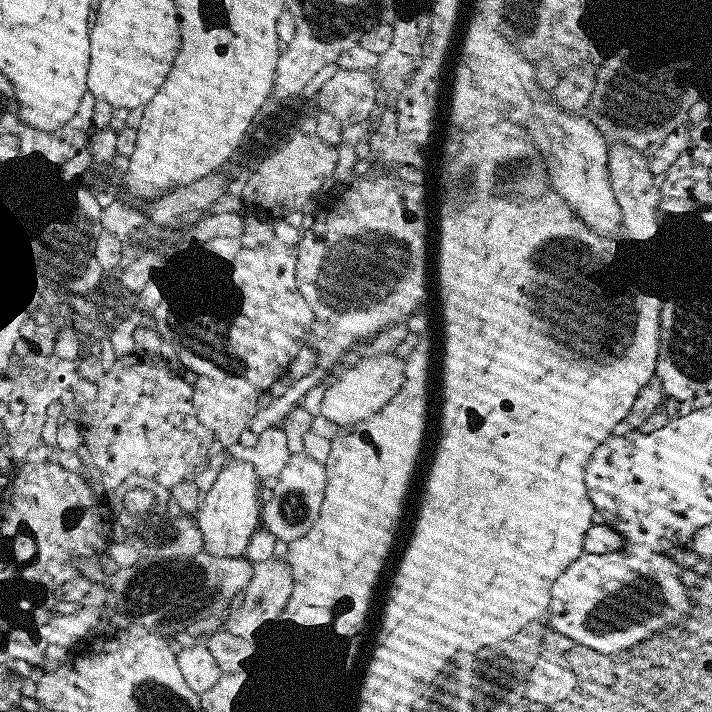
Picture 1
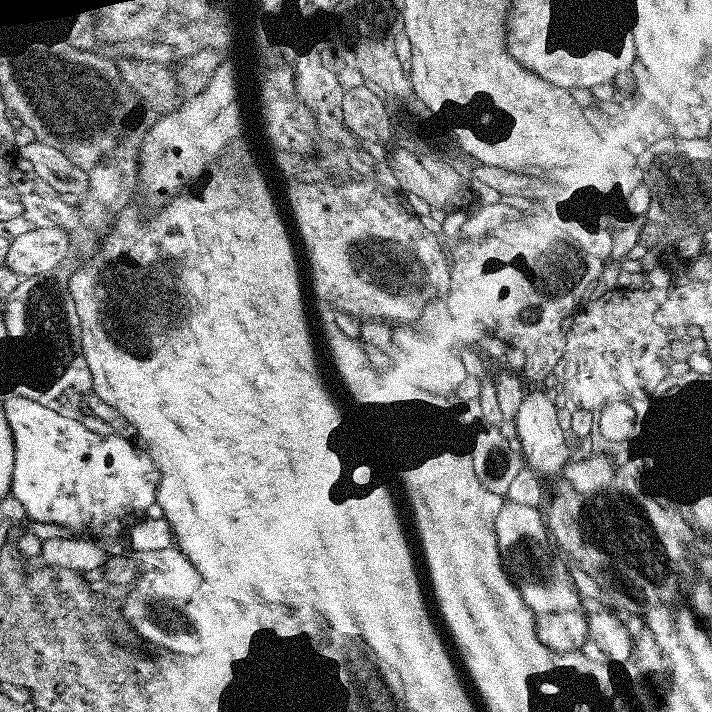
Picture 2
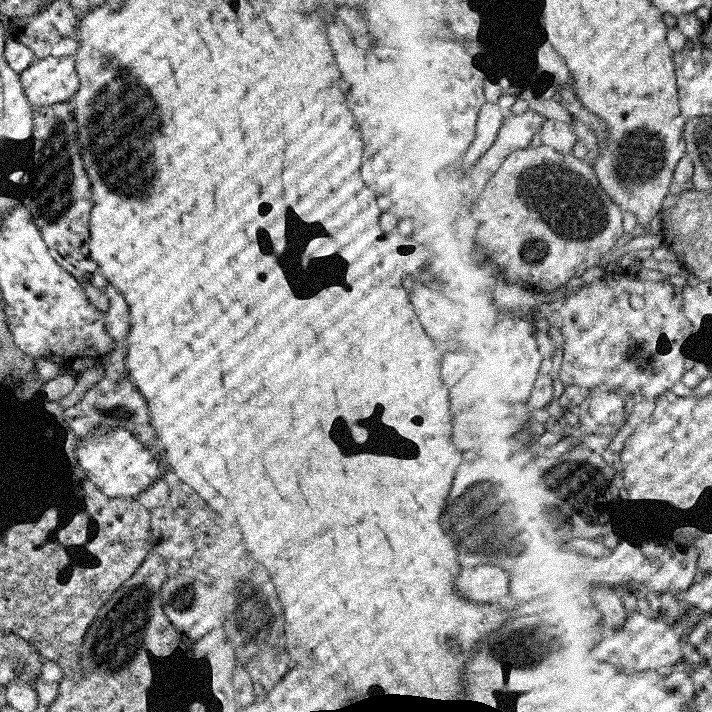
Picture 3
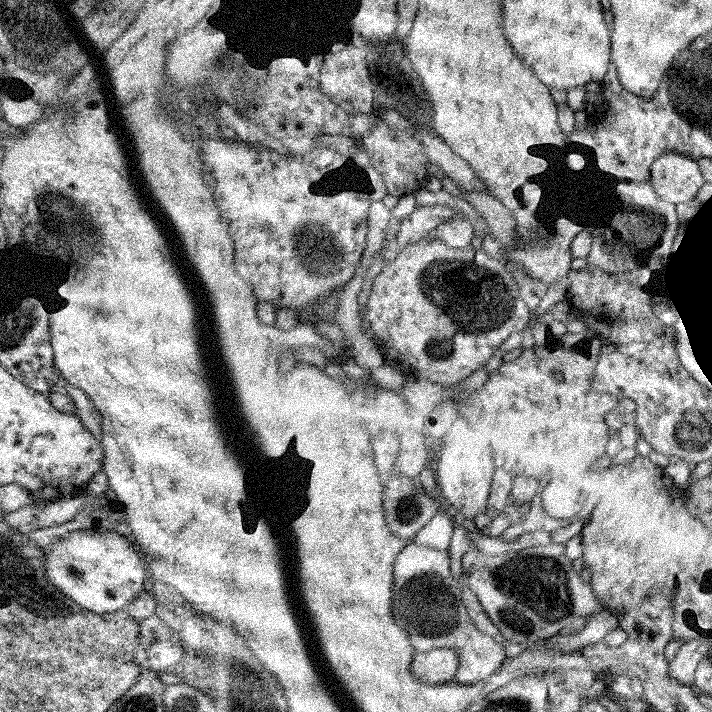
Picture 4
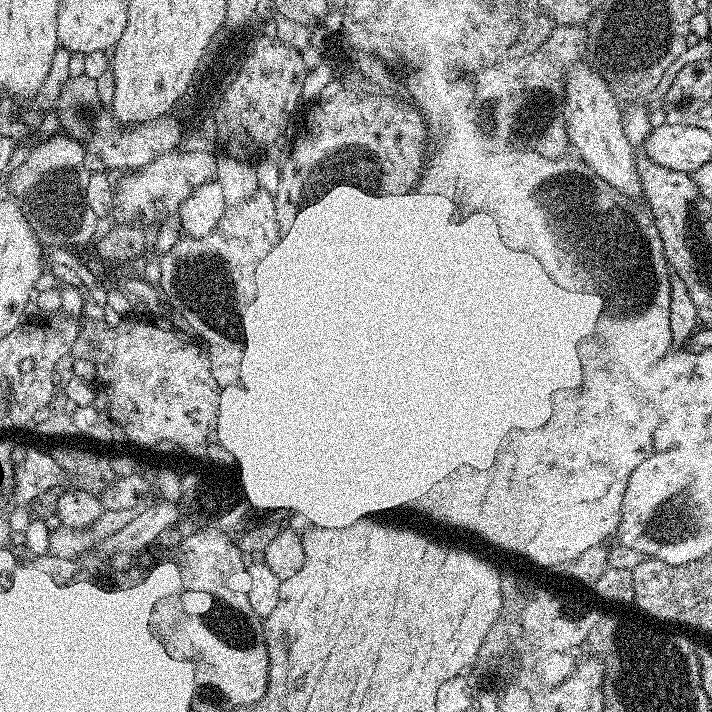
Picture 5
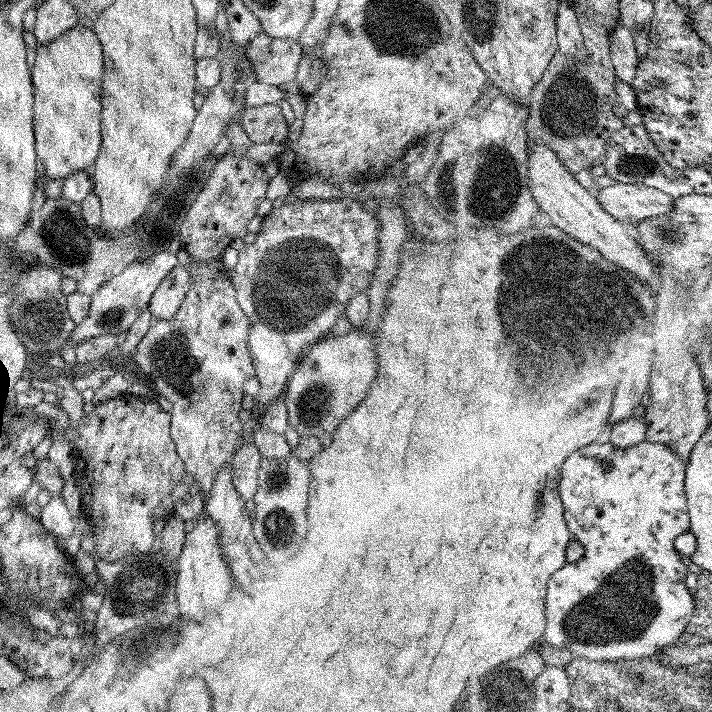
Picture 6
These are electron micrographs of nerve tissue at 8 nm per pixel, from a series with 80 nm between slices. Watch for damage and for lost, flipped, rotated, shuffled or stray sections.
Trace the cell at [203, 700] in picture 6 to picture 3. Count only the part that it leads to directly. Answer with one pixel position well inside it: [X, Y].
[488, 584]

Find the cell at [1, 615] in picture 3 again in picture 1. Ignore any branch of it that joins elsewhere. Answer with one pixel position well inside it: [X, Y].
[646, 708]

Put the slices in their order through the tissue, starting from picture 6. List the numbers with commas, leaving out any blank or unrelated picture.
6, 5, 1, 2, 4, 3

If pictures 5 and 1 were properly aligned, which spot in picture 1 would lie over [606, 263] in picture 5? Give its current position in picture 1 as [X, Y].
[590, 327]

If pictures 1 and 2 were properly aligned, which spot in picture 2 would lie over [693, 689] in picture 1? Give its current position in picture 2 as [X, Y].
[108, 711]

